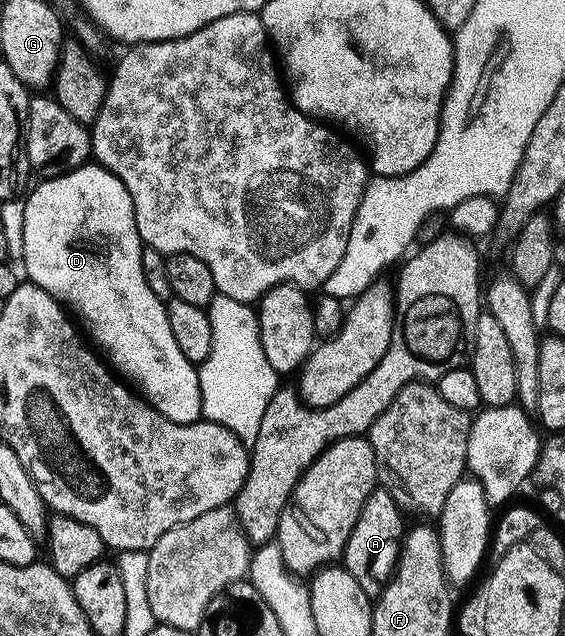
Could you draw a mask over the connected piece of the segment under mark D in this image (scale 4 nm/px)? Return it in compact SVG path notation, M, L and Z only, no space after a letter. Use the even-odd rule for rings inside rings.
M96 163L40 183L42 185L33 194L30 192L25 201L23 268L29 272L28 280L60 301L87 333L89 328L88 336L97 340L96 348L104 354L108 364L126 382L136 386L149 404L171 419L171 423L193 425L202 420L201 374L198 366L192 365L187 355L179 351L179 343L175 343L166 302L160 301L155 291L147 287L147 275L143 275L146 246L139 235L135 207L127 187L123 187L114 173Z

